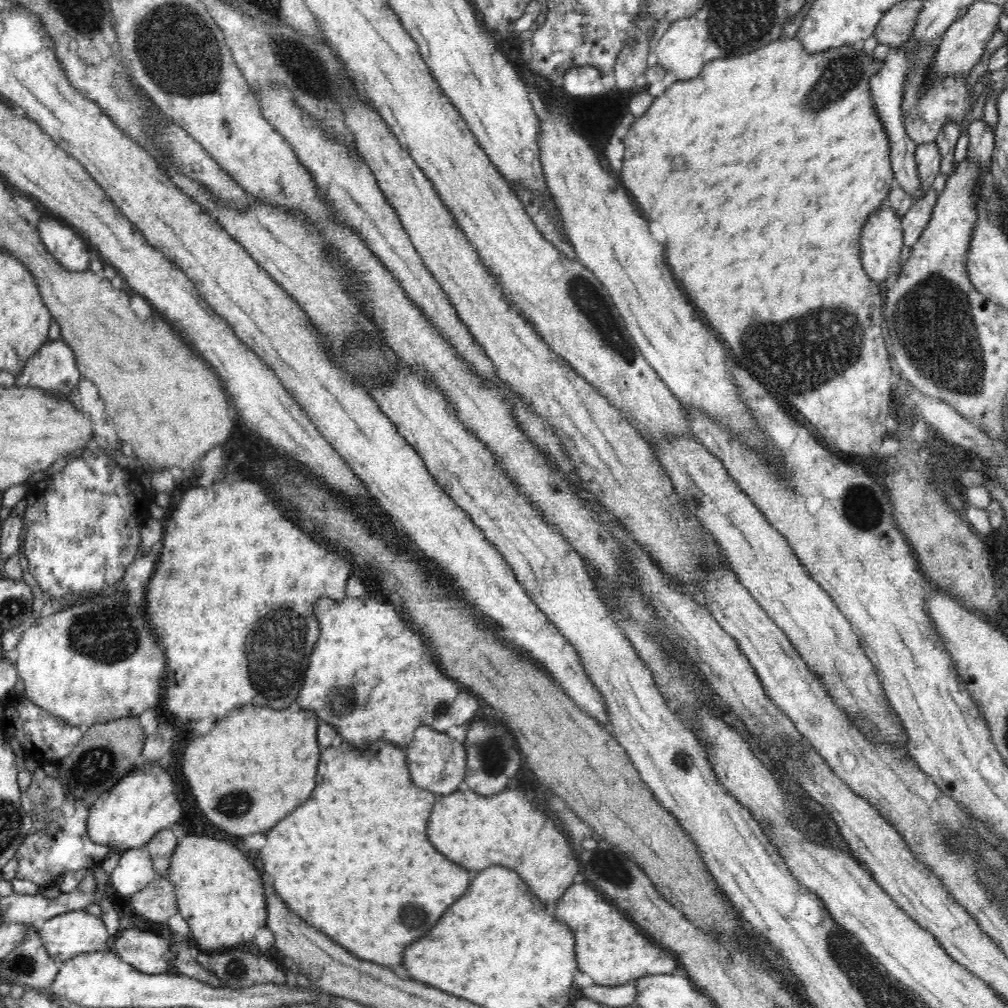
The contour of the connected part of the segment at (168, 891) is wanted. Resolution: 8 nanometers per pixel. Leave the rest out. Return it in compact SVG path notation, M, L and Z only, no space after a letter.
M167 876L154 877L154 880L146 888L130 896L127 904L133 914L142 914L144 918L154 922L165 922L168 918L172 918L176 912L179 912L174 883Z

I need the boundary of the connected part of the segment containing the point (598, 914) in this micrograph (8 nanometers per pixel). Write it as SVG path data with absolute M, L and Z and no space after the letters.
M574 884L560 898L558 918L572 922L576 930L576 957L578 968L594 983L604 986L620 986L654 974L672 974L680 966L678 956L664 950L651 940L648 934L638 930L616 906L606 902L602 894L586 884Z

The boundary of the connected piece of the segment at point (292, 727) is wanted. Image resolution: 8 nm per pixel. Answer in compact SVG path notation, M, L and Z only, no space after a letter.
M242 706L224 716L206 736L192 737L184 753L183 774L195 800L206 816L233 836L268 832L276 822L304 804L316 788L320 744L318 714L314 710L274 710L270 706Z

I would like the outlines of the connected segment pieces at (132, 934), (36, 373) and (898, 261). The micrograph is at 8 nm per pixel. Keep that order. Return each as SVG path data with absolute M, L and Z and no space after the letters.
M140 928L124 929L116 934L115 952L124 962L146 974L158 974L171 969L172 939Z
M62 338L46 340L15 374L19 387L42 387L69 398L81 378L76 355Z
M888 205L876 210L862 228L862 265L874 284L886 282L890 276L902 275L904 227Z

